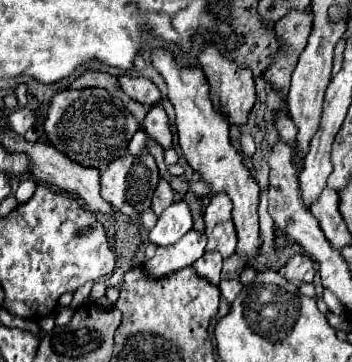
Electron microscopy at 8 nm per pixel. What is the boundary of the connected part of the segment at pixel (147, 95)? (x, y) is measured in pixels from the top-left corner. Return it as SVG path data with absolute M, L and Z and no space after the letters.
M120 75L118 77L120 87L124 89L126 95L130 95L132 99L144 103L144 105L156 105L160 99L160 91L158 87L146 79L146 77L130 77L130 75Z

